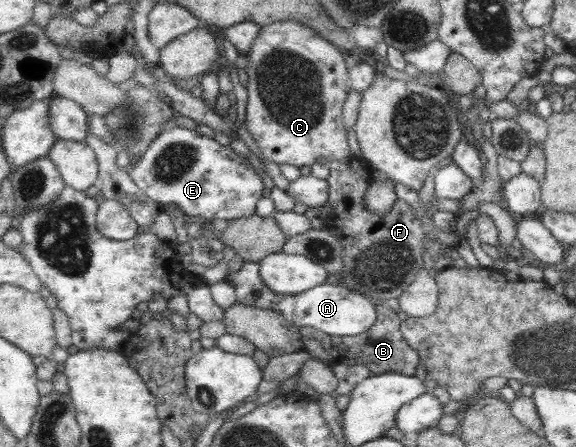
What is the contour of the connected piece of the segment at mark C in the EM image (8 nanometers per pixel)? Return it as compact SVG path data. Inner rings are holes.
M284 20L265 25L260 31L258 38L253 43L253 47L247 56L248 64L246 72L249 77L247 80L247 106L246 106L246 121L247 129L251 133L251 137L261 150L261 155L265 161L273 161L276 164L290 163L298 167L311 167L320 161L320 159L340 160L351 157L350 145L348 145L348 129L344 123L343 107L347 103L348 95L352 91L351 84L351 69L347 65L348 53L333 44L331 40L326 39L316 28L306 26L306 24L296 20Z

